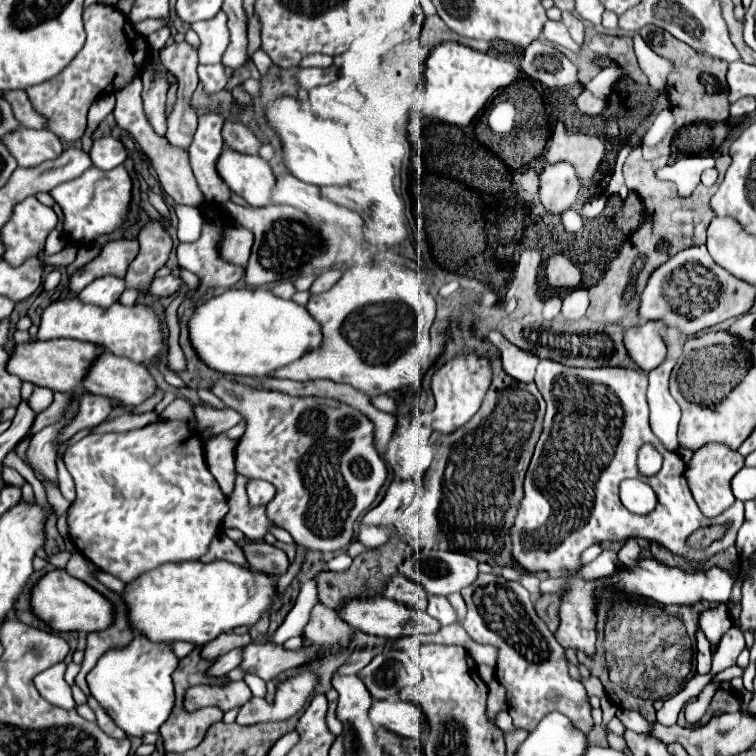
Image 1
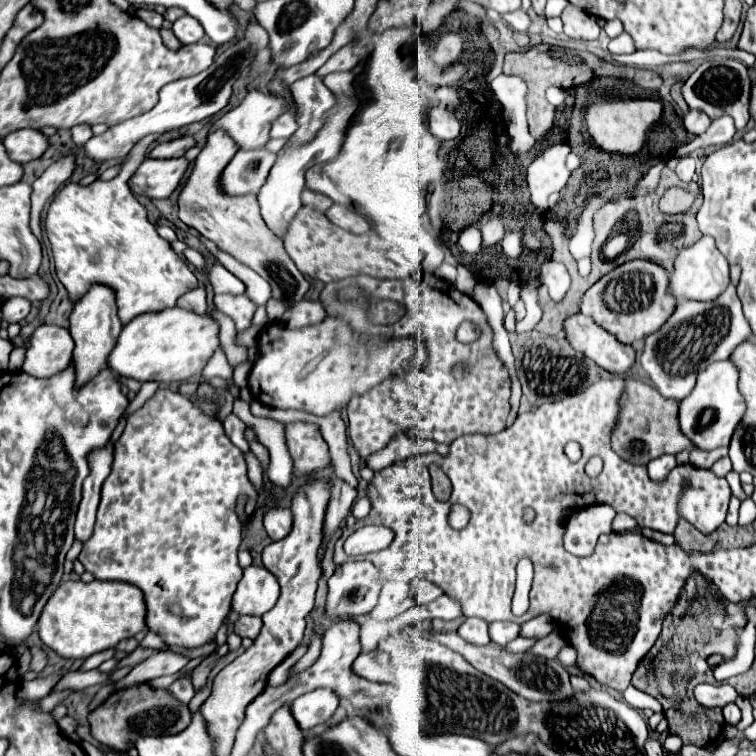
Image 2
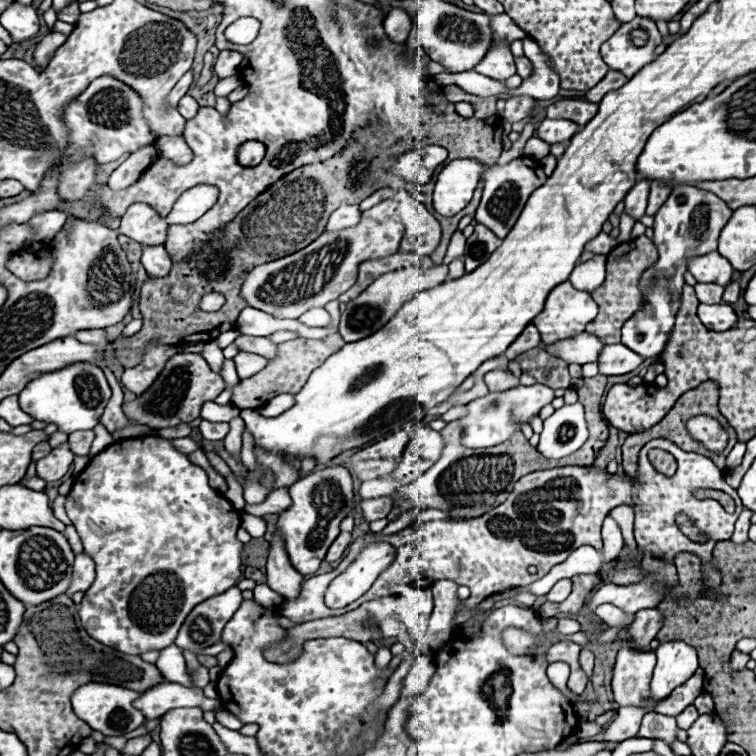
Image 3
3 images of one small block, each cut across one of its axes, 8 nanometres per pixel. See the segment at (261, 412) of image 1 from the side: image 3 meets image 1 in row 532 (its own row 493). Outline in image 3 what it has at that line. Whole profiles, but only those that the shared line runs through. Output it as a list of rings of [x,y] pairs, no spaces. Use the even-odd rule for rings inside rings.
[[[344,466],[324,468],[320,472],[312,472],[290,486],[292,506],[284,510],[276,522],[276,530],[284,540],[284,548],[288,552],[290,564],[302,576],[314,574],[324,560],[330,544],[338,536],[338,524],[344,516],[352,512],[354,504],[354,490],[352,478]]]

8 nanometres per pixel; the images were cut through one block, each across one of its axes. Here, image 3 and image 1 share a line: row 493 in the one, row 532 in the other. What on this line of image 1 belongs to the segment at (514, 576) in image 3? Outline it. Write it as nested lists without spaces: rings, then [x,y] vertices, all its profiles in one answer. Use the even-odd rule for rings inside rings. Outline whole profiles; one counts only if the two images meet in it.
[[[498,330],[488,334],[488,338],[492,344],[496,344],[500,348],[502,366],[504,366],[506,374],[514,376],[520,382],[532,382],[534,372],[536,372],[534,382],[546,400],[544,430],[542,430],[542,436],[538,438],[530,468],[526,472],[524,498],[522,498],[520,510],[516,514],[516,522],[510,530],[512,554],[522,568],[526,568],[530,572],[546,570],[552,578],[560,578],[566,574],[574,574],[580,568],[578,558],[584,548],[588,548],[596,542],[624,542],[628,538],[654,540],[654,542],[662,544],[664,548],[668,548],[672,554],[682,556],[696,568],[696,566],[704,564],[708,558],[712,558],[716,552],[726,550],[728,546],[734,544],[736,532],[744,520],[744,504],[736,500],[734,508],[726,510],[724,514],[720,514],[716,518],[702,516],[700,508],[696,506],[696,502],[688,490],[682,458],[678,454],[662,448],[662,442],[650,430],[648,402],[646,402],[646,388],[648,388],[646,372],[640,372],[636,368],[570,368],[570,366],[558,364],[554,360],[540,360],[538,356],[534,356],[534,352],[526,352],[526,350],[518,348],[516,344],[510,344]],[[644,442],[650,442],[664,456],[662,470],[652,478],[642,476],[636,468],[636,452]],[[626,478],[638,478],[652,487],[656,492],[656,498],[658,498],[654,512],[640,516],[640,514],[628,512],[622,506],[622,502],[618,498],[618,486]],[[722,524],[728,524],[724,538],[712,542],[712,546],[708,550],[694,550],[686,544],[686,538],[692,532],[696,532],[698,528],[722,526]]]

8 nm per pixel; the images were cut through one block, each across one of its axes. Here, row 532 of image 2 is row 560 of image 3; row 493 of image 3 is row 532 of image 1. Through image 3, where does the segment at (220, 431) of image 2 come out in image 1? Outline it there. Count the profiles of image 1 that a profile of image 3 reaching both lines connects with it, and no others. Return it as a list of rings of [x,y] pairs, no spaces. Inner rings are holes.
[[[156,422],[156,424],[148,424],[144,428],[138,430],[130,430],[130,432],[110,432],[110,434],[90,434],[86,438],[82,438],[80,442],[76,442],[74,446],[70,446],[64,454],[64,462],[66,468],[70,470],[74,484],[76,484],[76,500],[70,506],[68,512],[68,530],[70,530],[70,538],[76,544],[76,548],[90,560],[94,562],[100,570],[118,576],[124,582],[132,582],[136,580],[140,574],[158,568],[160,564],[166,562],[182,562],[182,560],[198,560],[202,554],[206,554],[210,540],[218,534],[222,518],[228,512],[228,500],[224,496],[224,492],[220,490],[216,478],[210,474],[206,462],[204,462],[204,442],[200,438],[200,434],[196,430],[190,430],[186,426],[172,426],[178,422]]]

